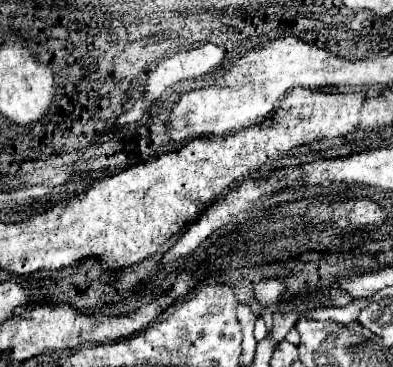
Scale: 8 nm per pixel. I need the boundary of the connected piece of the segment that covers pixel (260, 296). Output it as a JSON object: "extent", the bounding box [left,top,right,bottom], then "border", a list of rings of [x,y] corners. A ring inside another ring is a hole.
{"extent":[253,278,287,308],"border":[[[269,278],[253,284],[253,298],[261,308],[273,308],[281,304],[283,294],[287,292],[287,284],[281,278]]]}

